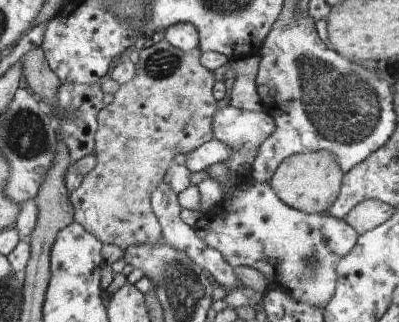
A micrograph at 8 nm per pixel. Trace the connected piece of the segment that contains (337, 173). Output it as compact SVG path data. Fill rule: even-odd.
M318 150L292 154L275 169L268 180L274 193L286 205L309 214L327 213L342 187L343 171L336 156L330 151Z

